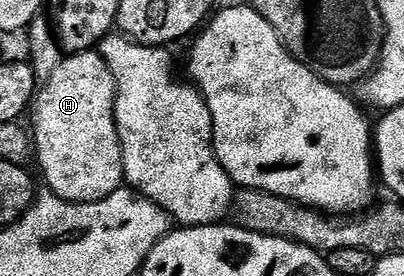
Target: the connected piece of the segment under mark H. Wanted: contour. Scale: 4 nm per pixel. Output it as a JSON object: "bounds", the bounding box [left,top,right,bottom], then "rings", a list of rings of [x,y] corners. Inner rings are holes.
{"bounds":[32,51,124,203],"rings":[[[99,51],[65,57],[39,89],[33,105],[32,139],[47,189],[72,203],[96,203],[124,184],[116,113],[116,85]]]}

